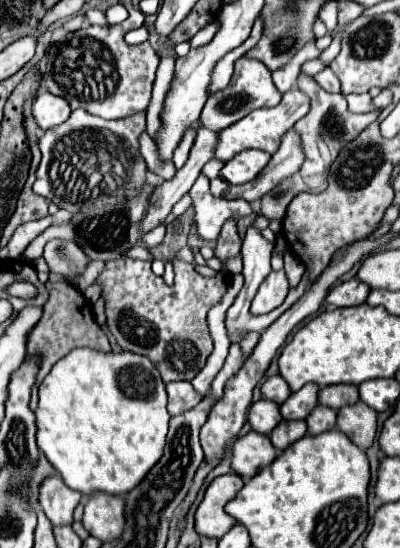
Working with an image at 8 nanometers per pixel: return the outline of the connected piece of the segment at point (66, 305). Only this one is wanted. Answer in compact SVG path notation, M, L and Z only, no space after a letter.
M46 282L46 288L50 292L50 298L44 304L44 314L42 314L38 326L30 332L30 338L28 338L28 356L36 356L36 354L42 356L40 372L38 372L38 384L50 372L50 368L60 358L64 358L72 348L92 346L92 348L98 348L102 352L110 352L110 342L108 342L106 334L102 332L102 328L96 324L94 316L90 314L92 306L82 296L82 292L76 290L68 282Z

